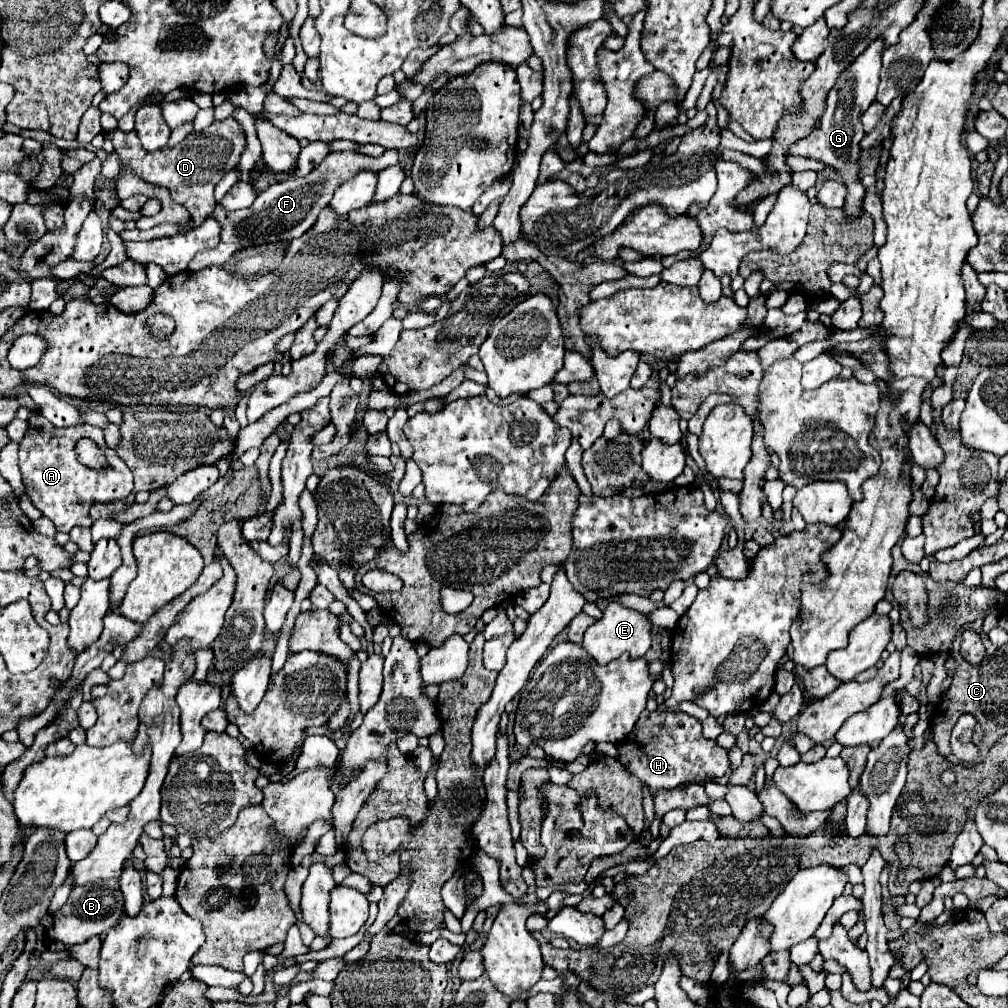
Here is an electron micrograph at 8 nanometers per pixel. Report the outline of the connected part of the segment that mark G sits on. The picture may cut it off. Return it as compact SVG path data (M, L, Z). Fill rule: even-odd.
M875 40L837 80L833 90L827 96L827 110L821 118L821 126L807 138L795 142L789 150L791 154L797 156L807 156L813 160L821 160L827 166L831 166L841 182L847 188L843 212L847 218L859 218L863 214L863 198L865 198L865 186L861 184L861 166L859 166L859 142L865 136L863 126L861 126L861 114L875 102L877 86L879 86L879 70L881 70L881 52L883 52L883 42Z

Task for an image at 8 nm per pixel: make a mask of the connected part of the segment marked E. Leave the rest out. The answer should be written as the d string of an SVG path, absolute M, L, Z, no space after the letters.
M611 602L603 610L603 616L595 624L591 624L587 628L585 640L583 640L583 648L599 664L609 664L611 660L619 658L625 652L637 658L637 656L643 656L651 648L651 632L653 632L653 624L651 624L647 614L641 614L641 612L633 610L633 608L627 608L621 602Z

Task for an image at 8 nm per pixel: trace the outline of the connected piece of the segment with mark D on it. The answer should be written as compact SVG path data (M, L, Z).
M231 116L221 122L215 120L209 128L201 132L191 132L183 142L179 142L173 148L161 148L155 152L147 152L141 146L135 130L131 132L113 130L109 138L113 140L113 146L123 164L129 164L133 172L141 176L145 182L167 188L171 198L191 212L193 228L197 228L213 212L215 186L229 170L233 170L239 164L239 158L245 150L245 132Z

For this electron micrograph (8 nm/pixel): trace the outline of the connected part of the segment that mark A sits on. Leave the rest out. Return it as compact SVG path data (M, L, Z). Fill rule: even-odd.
M33 410L29 418L29 430L19 446L19 466L23 474L25 494L31 498L35 508L55 524L59 532L69 532L73 526L91 526L89 508L93 502L125 498L133 490L133 474L125 462L121 462L115 450L105 444L103 428L99 426L79 424L71 428L55 428L37 410ZM81 438L89 438L101 446L103 454L107 456L107 468L87 468L77 460L75 446Z

